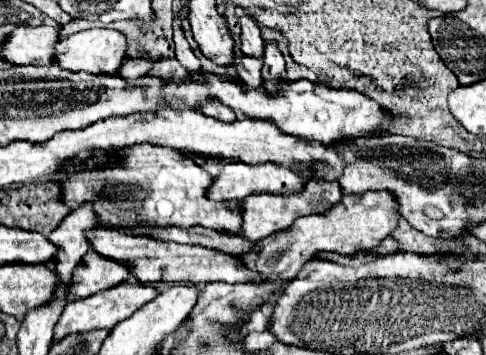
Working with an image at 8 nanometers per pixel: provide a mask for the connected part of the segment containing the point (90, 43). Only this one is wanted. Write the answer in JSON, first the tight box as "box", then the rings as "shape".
{"box":[55,27,127,75],"shape":[[[95,27],[95,29],[75,33],[75,35],[61,39],[55,49],[55,65],[71,73],[79,73],[79,71],[87,71],[91,75],[115,73],[125,59],[125,49],[127,49],[127,39],[123,33],[113,31],[113,29]]]}

